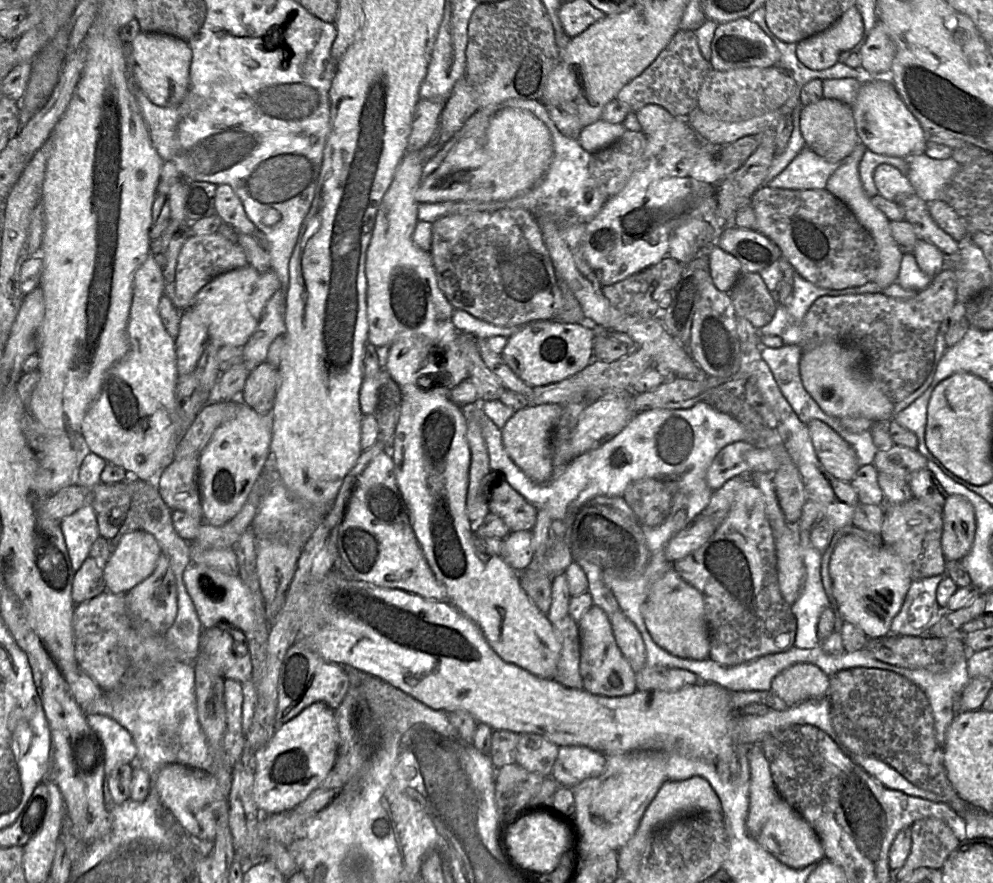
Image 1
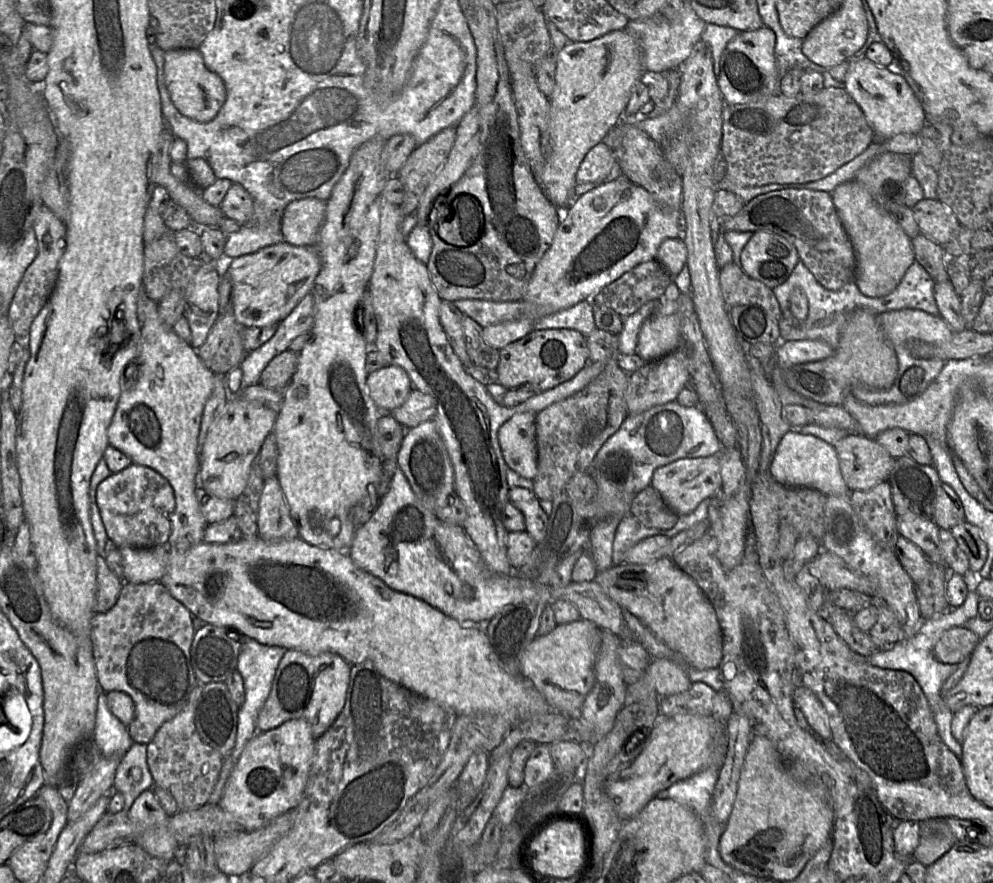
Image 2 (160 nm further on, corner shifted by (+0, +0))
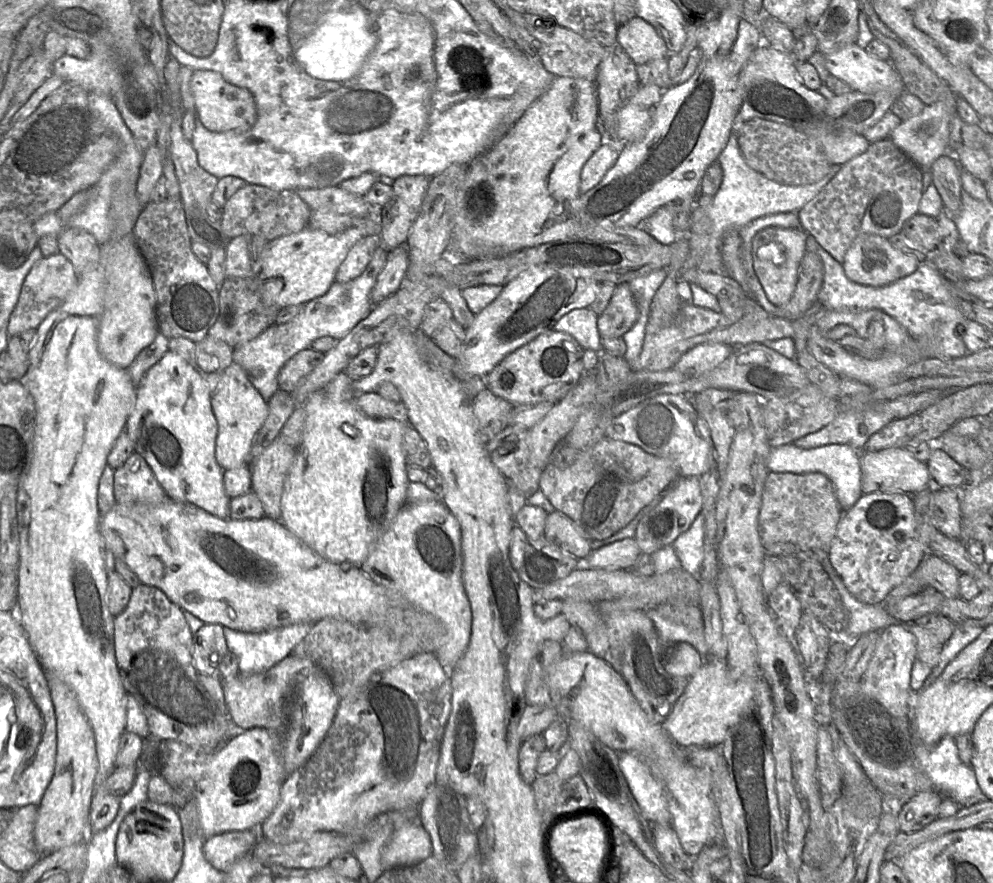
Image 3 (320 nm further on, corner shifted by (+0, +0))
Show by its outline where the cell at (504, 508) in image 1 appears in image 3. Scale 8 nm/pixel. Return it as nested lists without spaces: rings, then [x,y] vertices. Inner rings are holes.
[[[558,511],[548,514],[544,537],[579,560],[584,560],[591,552],[593,540],[587,538],[570,517]]]

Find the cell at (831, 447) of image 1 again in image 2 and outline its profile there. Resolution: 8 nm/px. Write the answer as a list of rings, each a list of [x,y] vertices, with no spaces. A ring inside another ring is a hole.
[[[850,433],[833,445],[851,491],[868,490],[888,479],[895,458],[875,438]]]

